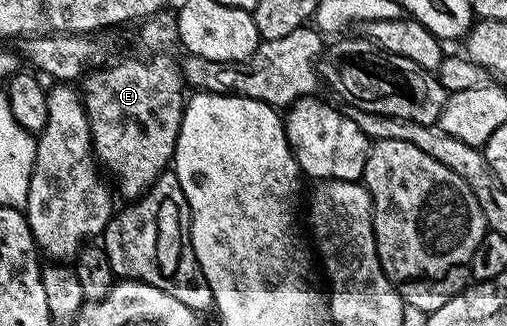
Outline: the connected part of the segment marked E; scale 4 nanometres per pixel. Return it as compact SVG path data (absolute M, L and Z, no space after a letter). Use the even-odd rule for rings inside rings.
M152 54L149 58L124 58L97 68L82 79L82 101L88 114L88 132L93 155L101 167L112 173L115 189L124 200L135 200L147 192L159 174L169 169L176 153L176 141L184 115L186 83L177 59L168 54Z

